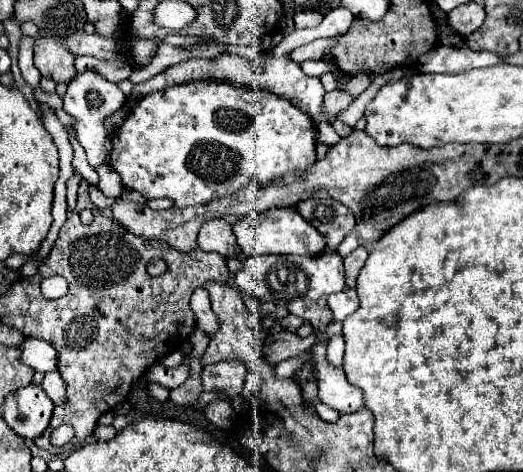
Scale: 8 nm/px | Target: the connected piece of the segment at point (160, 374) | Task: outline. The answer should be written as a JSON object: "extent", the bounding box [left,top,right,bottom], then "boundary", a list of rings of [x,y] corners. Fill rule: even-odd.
{"extent":[147,363,189,388],"boundary":[[[161,363],[155,364],[149,368],[147,372],[147,382],[155,382],[161,384],[165,388],[175,388],[181,386],[181,382],[185,382],[189,377],[189,367],[185,365],[176,368],[167,368]]]}

